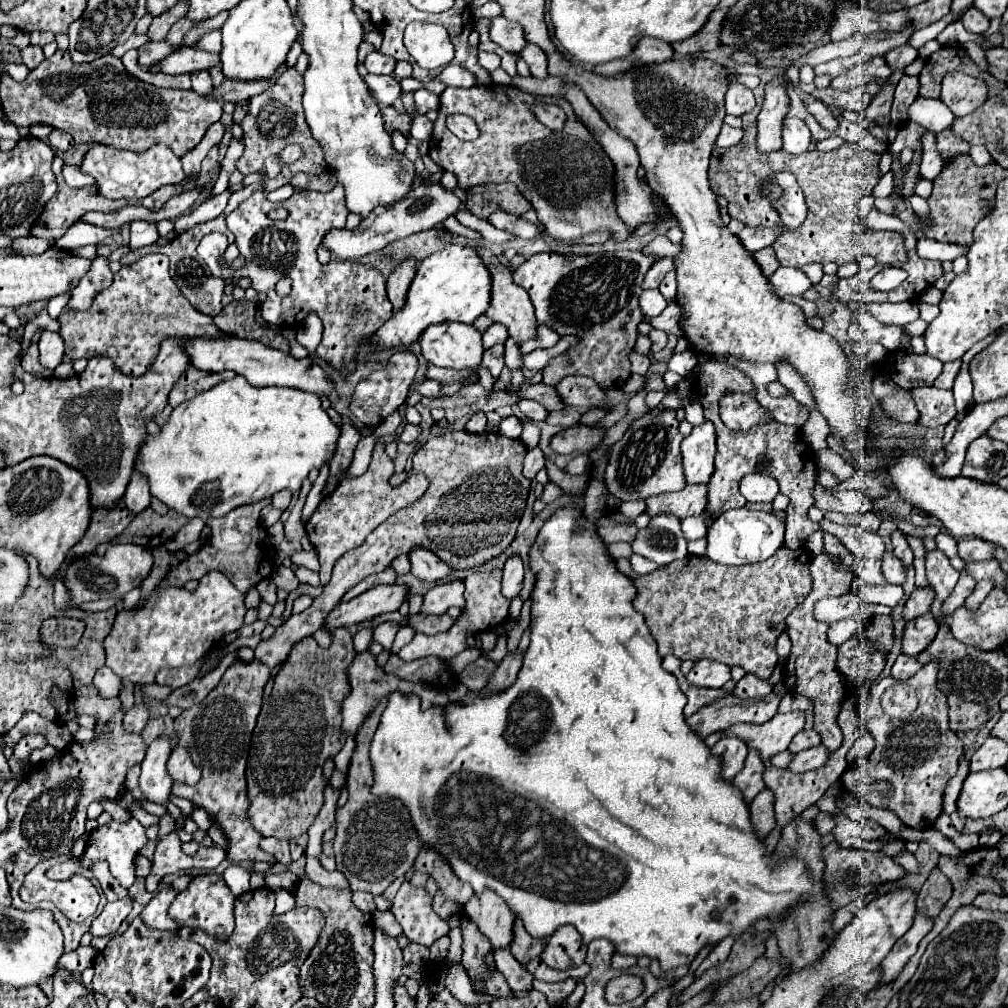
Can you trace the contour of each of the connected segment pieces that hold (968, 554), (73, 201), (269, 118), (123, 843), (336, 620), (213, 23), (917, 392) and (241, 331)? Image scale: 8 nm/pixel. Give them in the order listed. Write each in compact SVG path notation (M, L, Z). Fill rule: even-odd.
M979 537L961 539L957 543L957 547L959 547L959 557L963 561L987 561L987 559L993 559L995 549L997 549L997 545L991 545L989 541L983 541Z
M55 157L53 173L57 175L59 191L33 223L33 235L41 239L59 239L71 227L71 223L77 223L83 215L91 211L101 211L101 195L97 187L69 187L63 181L61 167L63 159Z
M289 69L287 73L283 73L273 89L263 91L249 99L249 111L241 121L243 145L245 145L245 153L237 163L237 169L241 173L249 175L261 169L265 171L263 161L269 155L279 155L287 143L297 143L303 147L303 151L307 151L307 163L313 163L313 173L323 173L327 169L323 161L323 151L319 149L317 141L311 139L311 131L305 121L301 99L303 99L303 77L295 69Z
M113 819L91 835L87 849L81 855L81 865L89 867L91 863L105 859L109 863L111 875L117 877L123 887L131 887L135 881L135 855L145 843L145 829L139 821L129 819L125 823L119 823Z
M391 583L391 585L377 585L359 597L341 603L335 611L329 613L325 629L329 627L349 627L355 623L363 623L375 615L399 611L399 607L407 601L409 587Z
M222 11L213 18L207 19L201 22L197 27L193 28L193 31L187 35L185 41L189 41L189 47L195 43L195 39L199 39L207 29L220 29L229 16L229 11Z
M917 387L917 389L911 389L911 395L915 397L915 405L921 413L919 423L925 427L947 425L957 415L951 389Z
M231 301L227 307L221 309L221 313L217 317L213 317L213 321L225 333L233 333L235 337L255 339L255 341L261 341L263 345L289 353L289 343L275 329L261 327L255 321L255 313L257 313L255 303Z

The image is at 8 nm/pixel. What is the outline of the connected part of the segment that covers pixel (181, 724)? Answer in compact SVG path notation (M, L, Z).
M257 659L249 663L233 661L223 673L219 685L201 703L193 705L191 709L185 709L179 717L175 717L177 745L183 745L183 749L189 751L195 765L201 767L203 777L195 785L175 783L173 793L177 797L189 799L193 805L203 807L209 813L211 821L225 833L229 841L227 849L229 863L257 859L277 865L277 859L271 853L263 851L259 845L263 835L257 833L247 821L249 801L245 785L245 765L251 733L255 729L257 715L261 711L261 695L265 683L269 681L269 675L271 675L269 667Z

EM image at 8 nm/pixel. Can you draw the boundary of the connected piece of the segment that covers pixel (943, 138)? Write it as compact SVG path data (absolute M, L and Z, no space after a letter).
M945 129L943 133L937 135L937 149L939 149L939 153L941 153L941 157L943 157L945 163L951 161L959 153L969 153L969 147L971 145L967 141L955 137L949 129Z

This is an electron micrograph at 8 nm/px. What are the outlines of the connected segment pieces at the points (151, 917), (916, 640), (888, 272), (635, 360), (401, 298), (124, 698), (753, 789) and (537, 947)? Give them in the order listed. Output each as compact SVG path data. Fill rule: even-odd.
M165 887L165 889L157 891L153 895L153 899L139 913L139 919L143 921L143 925L147 925L149 929L169 929L169 931L175 931L177 923L167 917L167 905L171 905L175 895L177 895L177 891L173 887Z
M925 613L907 623L903 633L903 653L919 655L933 639L939 629L939 623L933 619L931 613Z
M883 267L873 279L871 279L871 287L879 289L879 291L893 291L901 281L907 279L907 273L901 267Z
M631 351L629 357L631 357L631 369L633 369L633 373L645 375L647 369L651 367L651 359L649 359L647 355L641 355L641 353L637 353L637 351Z
M415 261L401 263L393 275L387 279L387 297L393 305L393 311L401 309L407 301L407 289L411 287L411 281L415 279Z
M123 681L123 691L121 691L121 695L119 695L119 699L121 699L121 707L123 707L123 711L127 713L131 707L133 707L133 685L129 683L129 681Z
M751 749L749 755L747 755L743 771L733 779L735 787L739 787L743 791L743 797L749 803L765 787L765 783L763 783L763 769L765 769L763 759L759 757L759 753L755 753L755 749Z
M519 919L515 921L513 933L515 933L515 939L513 939L513 943L511 943L511 953L513 953L513 957L515 957L521 965L527 965L529 961L537 959L537 957L543 953L545 941L533 939L533 937L525 931L525 927L523 927L523 923L521 923Z

